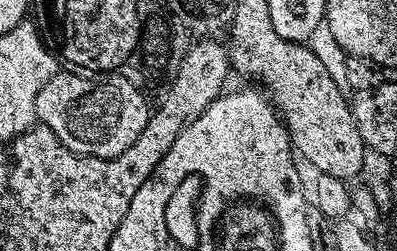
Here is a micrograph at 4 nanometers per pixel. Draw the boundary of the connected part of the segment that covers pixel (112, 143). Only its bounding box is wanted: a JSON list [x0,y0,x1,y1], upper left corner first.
[36,69,150,159]

